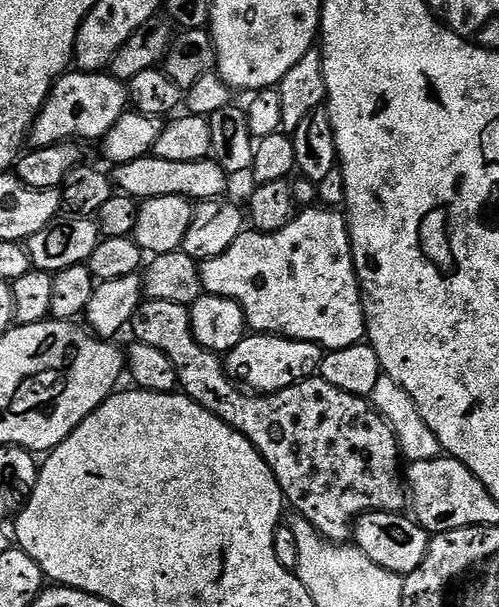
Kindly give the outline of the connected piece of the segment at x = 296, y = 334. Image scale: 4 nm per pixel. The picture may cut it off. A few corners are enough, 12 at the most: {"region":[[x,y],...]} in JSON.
{"region":[[313,205],[200,263],[253,332],[365,338],[348,220]]}

